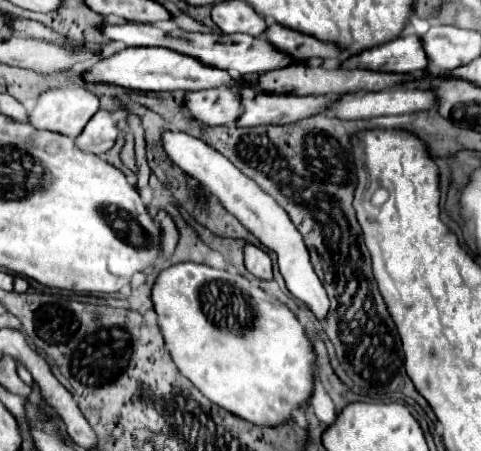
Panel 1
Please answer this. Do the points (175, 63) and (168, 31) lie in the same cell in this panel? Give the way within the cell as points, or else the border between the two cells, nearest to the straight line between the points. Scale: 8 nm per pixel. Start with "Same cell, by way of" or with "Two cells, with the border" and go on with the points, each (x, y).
Two cells, with the border (128, 47), (169, 48), (174, 50), (174, 52), (184, 54), (184, 56), (197, 58), (206, 66), (213, 66), (214, 68), (228, 71), (229, 74)

